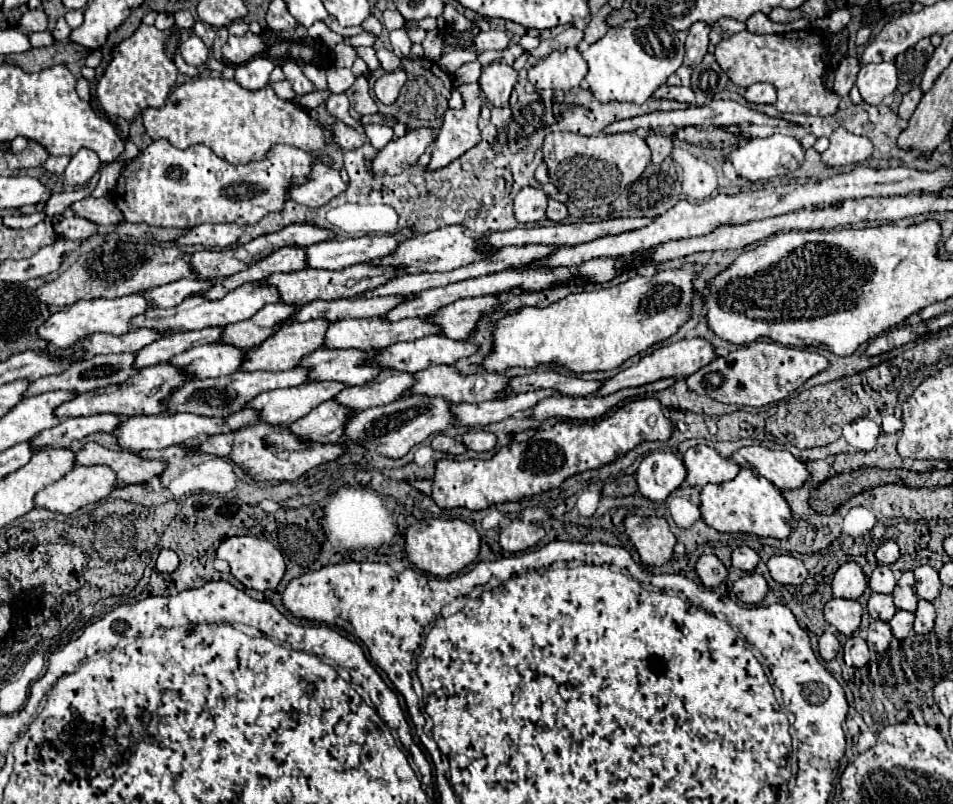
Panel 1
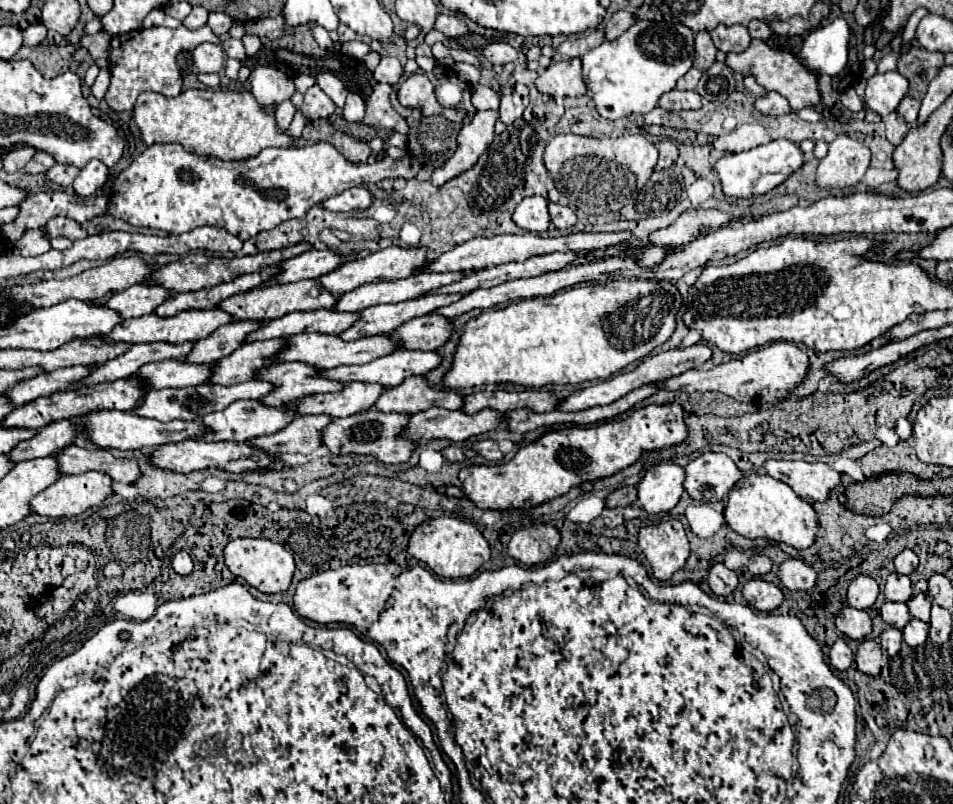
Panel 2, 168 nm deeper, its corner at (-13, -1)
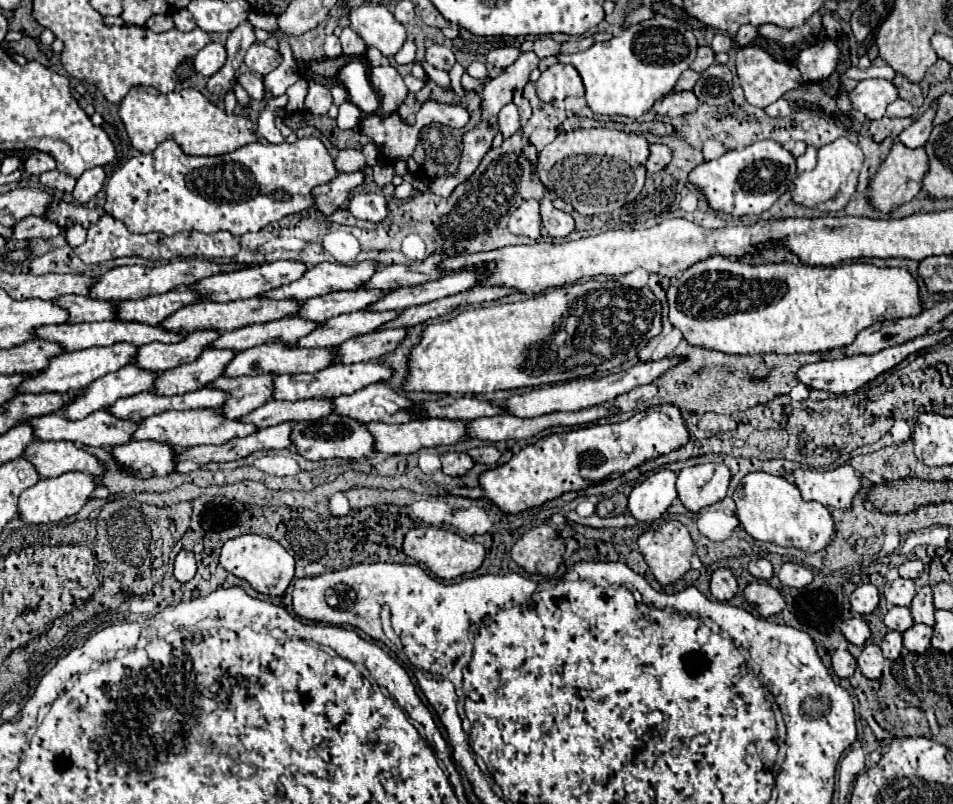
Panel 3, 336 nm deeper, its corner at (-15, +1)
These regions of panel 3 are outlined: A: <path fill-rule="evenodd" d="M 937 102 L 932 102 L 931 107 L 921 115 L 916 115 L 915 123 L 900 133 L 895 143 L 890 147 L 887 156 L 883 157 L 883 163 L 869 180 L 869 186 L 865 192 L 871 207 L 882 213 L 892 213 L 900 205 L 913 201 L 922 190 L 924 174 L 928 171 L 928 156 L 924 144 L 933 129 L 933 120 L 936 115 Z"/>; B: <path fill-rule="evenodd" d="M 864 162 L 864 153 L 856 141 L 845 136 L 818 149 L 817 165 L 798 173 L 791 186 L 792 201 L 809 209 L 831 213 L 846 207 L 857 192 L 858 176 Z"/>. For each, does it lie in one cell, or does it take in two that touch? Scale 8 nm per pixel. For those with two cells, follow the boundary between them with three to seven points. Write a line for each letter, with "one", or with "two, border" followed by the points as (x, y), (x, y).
A: two, border (897, 140), (910, 148), (922, 147)
B: one

